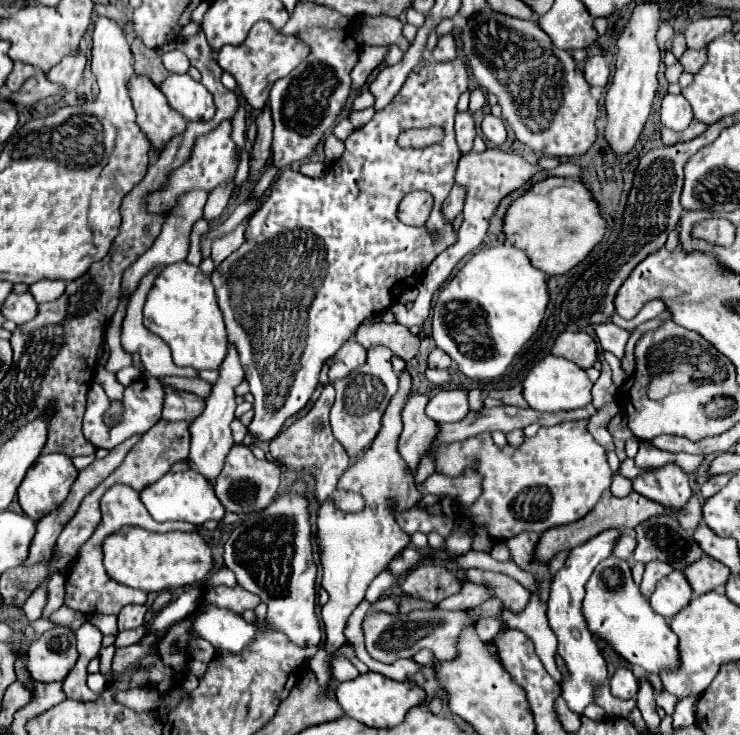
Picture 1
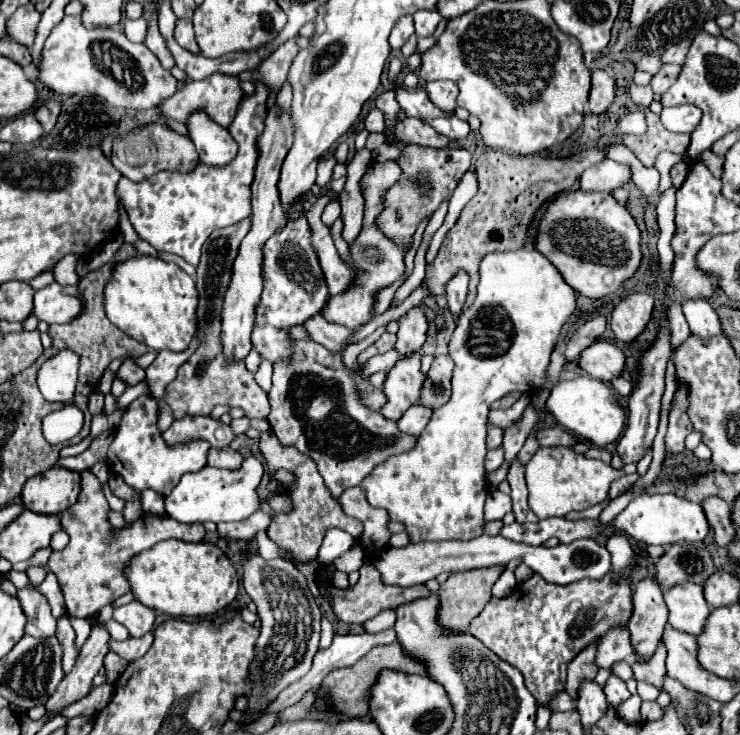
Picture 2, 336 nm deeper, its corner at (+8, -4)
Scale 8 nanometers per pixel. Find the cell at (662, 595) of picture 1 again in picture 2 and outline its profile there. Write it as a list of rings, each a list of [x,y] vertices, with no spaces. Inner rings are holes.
[[[680,582],[664,592],[668,608],[668,624],[676,630],[698,636],[704,618],[710,614],[710,606],[702,596],[702,586],[694,582]]]

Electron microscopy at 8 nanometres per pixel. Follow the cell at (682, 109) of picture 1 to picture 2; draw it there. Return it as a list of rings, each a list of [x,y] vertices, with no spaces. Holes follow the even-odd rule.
[[[674,106],[664,108],[660,120],[670,132],[692,132],[700,122],[700,108],[696,106]]]

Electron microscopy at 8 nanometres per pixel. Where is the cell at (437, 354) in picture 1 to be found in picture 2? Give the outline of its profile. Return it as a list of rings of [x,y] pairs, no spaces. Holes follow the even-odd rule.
[[[434,356],[434,362],[432,362],[426,382],[422,386],[420,402],[424,406],[432,406],[436,410],[438,406],[444,406],[448,402],[452,368],[454,368],[454,362],[450,356]]]

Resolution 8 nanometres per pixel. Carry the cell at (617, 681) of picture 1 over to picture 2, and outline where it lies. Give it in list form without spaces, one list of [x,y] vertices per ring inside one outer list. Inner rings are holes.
[[[610,674],[610,678],[606,680],[604,694],[608,698],[608,704],[612,704],[612,706],[618,706],[618,704],[622,704],[622,702],[626,702],[630,698],[630,692],[626,688],[626,682],[620,680],[614,674]]]

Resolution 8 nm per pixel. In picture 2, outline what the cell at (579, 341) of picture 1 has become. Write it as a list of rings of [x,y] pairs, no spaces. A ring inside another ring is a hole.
[[[594,342],[580,354],[578,366],[592,378],[608,382],[622,374],[624,354],[614,342]]]

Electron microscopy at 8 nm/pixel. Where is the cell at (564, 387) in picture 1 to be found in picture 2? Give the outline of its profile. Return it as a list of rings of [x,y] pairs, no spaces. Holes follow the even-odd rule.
[[[578,376],[574,380],[560,380],[554,386],[550,398],[546,400],[546,410],[568,432],[596,446],[606,446],[614,442],[622,434],[624,424],[626,424],[626,410],[622,410],[622,406],[618,404],[618,396],[610,388],[610,384],[604,384],[602,380],[596,380],[590,376]]]

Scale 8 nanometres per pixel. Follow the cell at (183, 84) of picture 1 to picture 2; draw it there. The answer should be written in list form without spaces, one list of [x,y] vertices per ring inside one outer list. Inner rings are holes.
[[[194,110],[186,120],[186,128],[202,162],[210,166],[224,166],[236,156],[236,142],[230,132],[212,122],[206,112]]]

